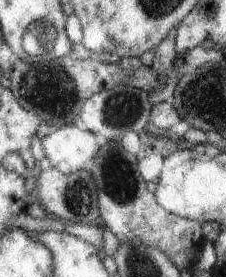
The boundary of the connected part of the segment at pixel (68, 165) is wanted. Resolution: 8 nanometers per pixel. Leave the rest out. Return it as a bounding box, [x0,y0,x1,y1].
[40,125,100,174]

